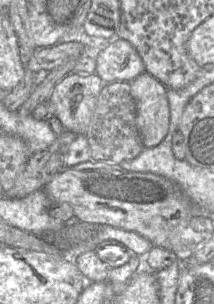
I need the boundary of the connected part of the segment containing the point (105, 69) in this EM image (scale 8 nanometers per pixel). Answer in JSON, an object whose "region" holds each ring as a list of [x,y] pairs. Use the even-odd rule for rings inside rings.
{"region":[[[116,37],[108,46],[95,52],[95,73],[104,84],[131,82],[145,72],[143,61],[136,49],[126,40]]]}

